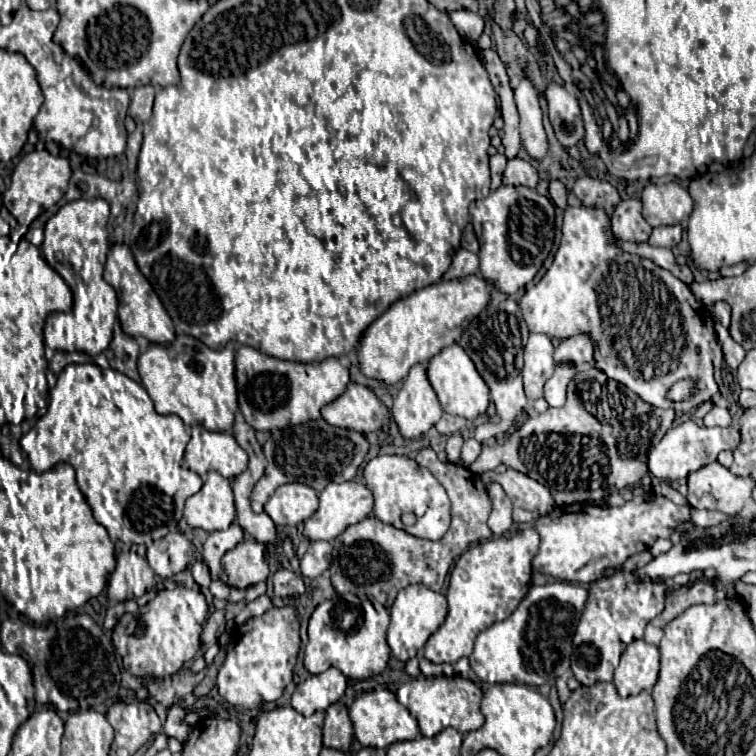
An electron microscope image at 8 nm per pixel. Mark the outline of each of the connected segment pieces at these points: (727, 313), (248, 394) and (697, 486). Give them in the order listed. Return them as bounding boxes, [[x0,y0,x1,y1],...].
[[713,302,731,328],[235,346,349,430],[687,462,751,516]]

